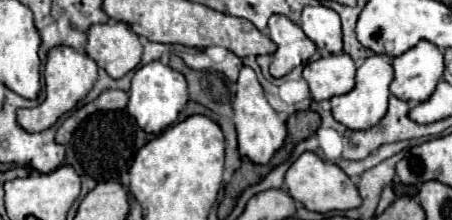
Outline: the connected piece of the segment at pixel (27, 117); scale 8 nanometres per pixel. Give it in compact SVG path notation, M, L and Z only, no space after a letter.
M57 45L57 47L49 49L43 77L45 77L45 91L47 91L45 101L39 103L37 107L17 111L17 119L19 119L21 127L25 127L25 131L45 131L61 115L69 113L95 85L95 81L97 81L97 63L85 53L79 53L79 51L75 51L67 45Z

